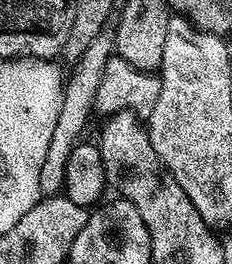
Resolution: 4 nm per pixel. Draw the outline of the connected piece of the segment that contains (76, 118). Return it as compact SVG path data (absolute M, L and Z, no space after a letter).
M97 40L93 44L89 44L83 57L76 63L77 70L73 82L66 83L61 112L57 118L57 128L53 128L53 140L49 144L49 152L45 152L45 164L41 168L41 195L43 196L55 196L63 190L63 177L71 149L80 141L81 135L79 134L86 128L91 114L93 115L95 92L99 87L100 80L103 79L108 57L108 43L106 46L103 40Z

